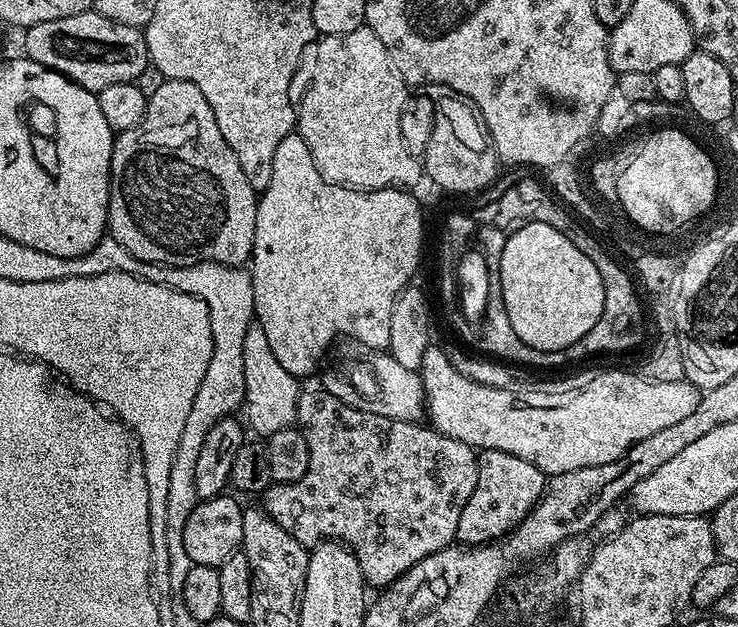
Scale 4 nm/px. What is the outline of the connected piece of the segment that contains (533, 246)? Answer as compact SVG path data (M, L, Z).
M530 222L516 232L507 233L500 259L500 285L508 324L514 326L516 339L526 342L533 353L560 352L570 347L578 342L578 338L594 330L594 322L598 322L602 314L604 283L602 274L598 274L598 266L594 266L594 262L566 238L566 234L542 222Z

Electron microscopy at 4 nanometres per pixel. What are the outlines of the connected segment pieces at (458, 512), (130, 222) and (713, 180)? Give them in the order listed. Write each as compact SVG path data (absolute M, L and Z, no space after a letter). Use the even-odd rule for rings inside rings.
M317 390L317 392L301 391L297 398L297 410L295 423L306 438L308 447L308 469L306 474L302 474L300 480L293 484L273 483L262 493L262 507L286 534L293 536L299 544L305 546L315 546L322 540L339 540L342 544L347 544L352 553L358 558L358 566L362 566L365 585L376 587L376 590L387 589L388 585L393 584L400 575L410 566L422 562L430 554L438 550L449 547L456 540L458 530L458 518L462 518L462 510L466 502L470 502L470 494L474 494L476 483L478 482L478 455L477 449L472 448L466 442L450 438L446 434L436 431L435 428L424 422L413 422L410 420L395 420L394 418L382 418L382 414L370 414L366 410L358 410L354 406L346 406L337 396Z
M167 79L165 84L155 91L154 96L148 98L146 115L142 118L142 122L138 122L138 126L134 126L130 130L119 133L113 139L106 232L118 242L122 242L122 246L126 246L126 250L130 250L130 254L134 254L134 258L138 258L144 264L190 266L213 260L219 264L247 265L254 246L257 203L258 194L252 189L250 182L246 182L246 174L242 174L242 166L238 166L238 158L234 154L234 150L230 150L226 138L222 138L222 130L218 130L218 122L214 118L214 110L210 106L206 94L202 94L202 90L198 90L198 86L194 86L194 82Z
M668 126L660 130L662 135L656 136L643 148L640 159L627 167L618 187L625 214L645 233L672 232L687 220L702 215L716 200L718 179L713 157L686 133Z

